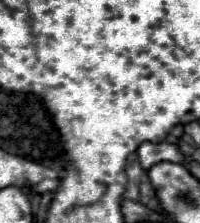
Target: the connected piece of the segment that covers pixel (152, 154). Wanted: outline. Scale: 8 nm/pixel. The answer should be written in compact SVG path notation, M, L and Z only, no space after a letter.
M141 143L139 149L137 149L137 155L139 155L139 161L143 165L143 169L149 169L151 165L155 163L161 163L161 161L173 161L173 163L183 163L183 153L177 145L173 143Z

